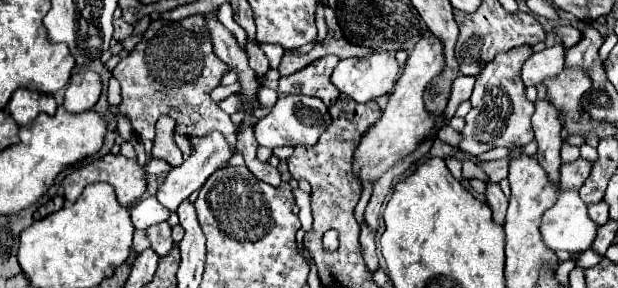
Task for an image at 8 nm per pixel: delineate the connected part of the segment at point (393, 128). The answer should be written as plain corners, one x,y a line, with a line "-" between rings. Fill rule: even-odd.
436,35
422,37
416,47
410,51
410,57
404,65
402,77
398,79
394,93
388,99
388,105
382,117
364,133
360,145
354,151
354,175
360,183
376,183
388,169
392,169
400,159
408,157
410,151
416,151
428,135
432,135
432,115
424,111
424,91
428,91
428,83
440,75
444,69
444,43
436,39

